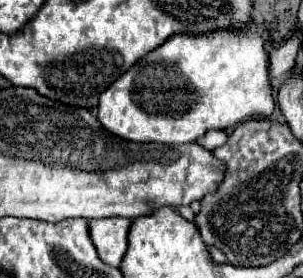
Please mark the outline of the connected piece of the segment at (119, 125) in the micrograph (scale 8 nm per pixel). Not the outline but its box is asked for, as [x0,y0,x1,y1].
[98,22,274,144]

